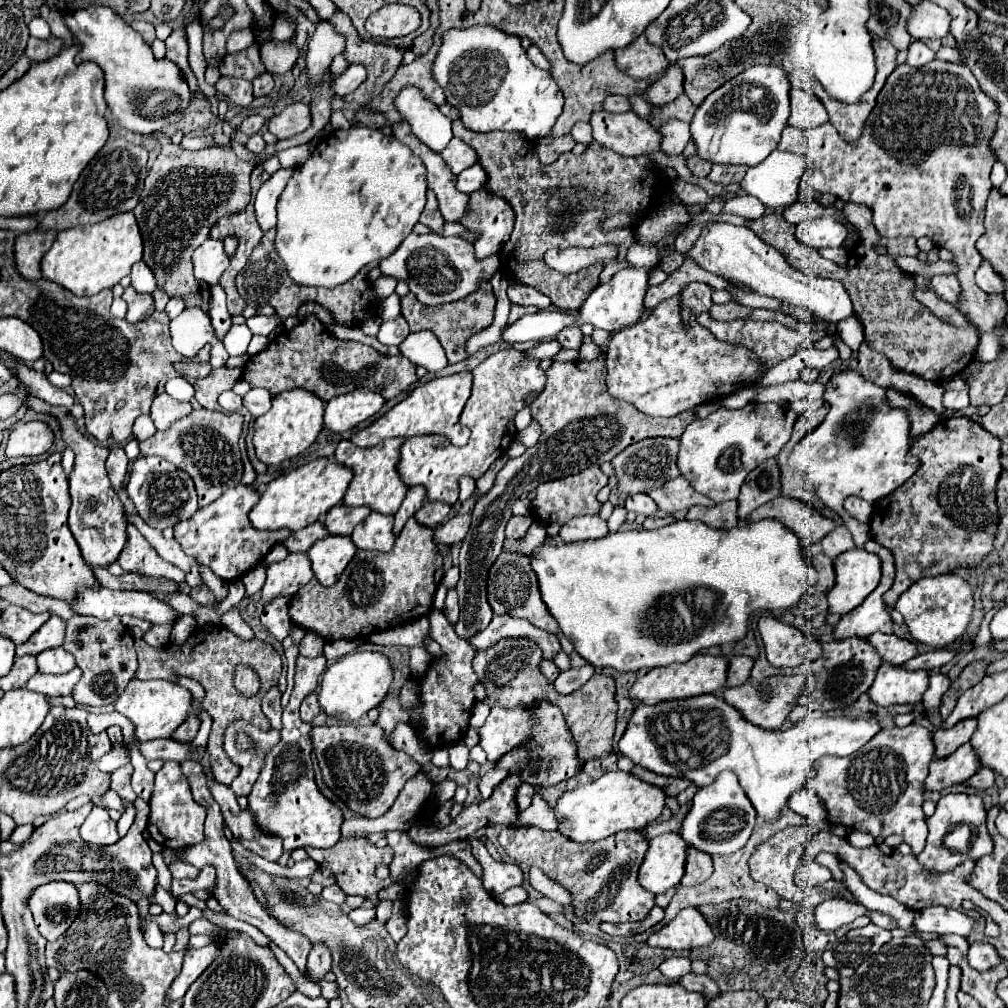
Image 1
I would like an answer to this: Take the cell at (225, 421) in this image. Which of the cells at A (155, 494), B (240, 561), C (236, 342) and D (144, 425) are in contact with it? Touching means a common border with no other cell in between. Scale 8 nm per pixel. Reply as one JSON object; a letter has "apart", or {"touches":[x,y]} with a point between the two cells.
{"A":{"touches":[180,469]},"B":{"touches":[220,495]},"C":"apart","D":{"touches":[147,437]}}

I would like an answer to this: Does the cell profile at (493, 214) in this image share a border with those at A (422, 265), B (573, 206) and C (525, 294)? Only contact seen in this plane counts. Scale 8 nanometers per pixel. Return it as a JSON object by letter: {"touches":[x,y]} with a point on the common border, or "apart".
{"A":{"touches":[481,257]},"B":{"touches":[511,208]},"C":"apart"}

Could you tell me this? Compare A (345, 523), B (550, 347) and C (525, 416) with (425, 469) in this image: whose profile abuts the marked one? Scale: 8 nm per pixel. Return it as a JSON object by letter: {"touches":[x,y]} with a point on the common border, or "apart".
{"A":"apart","B":{"touches":[531,357]},"C":{"touches":[514,417]}}

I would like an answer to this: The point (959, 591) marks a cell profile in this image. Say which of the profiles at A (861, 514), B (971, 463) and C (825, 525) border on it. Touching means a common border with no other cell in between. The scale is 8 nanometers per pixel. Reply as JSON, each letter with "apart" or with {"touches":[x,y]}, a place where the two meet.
{"A":"apart","B":{"touches":[917,581]},"C":"apart"}

